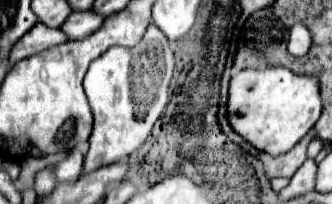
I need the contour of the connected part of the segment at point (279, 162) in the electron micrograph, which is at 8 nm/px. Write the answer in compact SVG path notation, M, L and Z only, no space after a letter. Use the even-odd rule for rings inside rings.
M311 129L291 151L287 151L285 155L273 157L267 155L265 151L257 151L257 159L265 165L265 171L269 177L291 177L307 159L307 147L311 143L311 139L315 137L315 131Z

